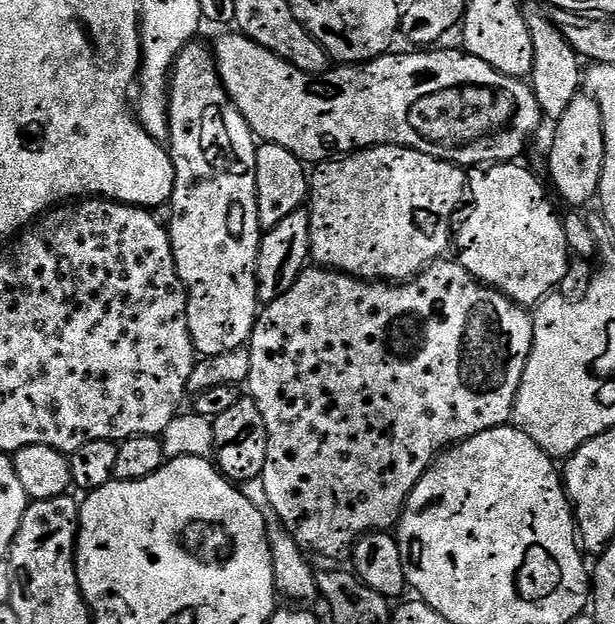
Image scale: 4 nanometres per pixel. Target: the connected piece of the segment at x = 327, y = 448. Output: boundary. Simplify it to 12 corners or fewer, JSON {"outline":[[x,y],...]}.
{"outline":[[437,260],[259,311],[262,481],[306,552],[512,422],[532,314]]}

